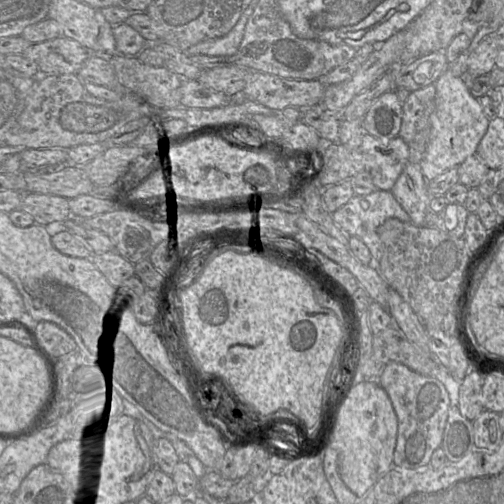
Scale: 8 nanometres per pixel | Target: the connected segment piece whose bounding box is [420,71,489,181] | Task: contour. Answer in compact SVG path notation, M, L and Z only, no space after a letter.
M445 71L437 78L434 86L436 94L430 116L430 138L420 162L426 181L432 181L449 169L458 168L466 158L474 155L489 123L489 118L483 113L476 98L469 93L460 76Z

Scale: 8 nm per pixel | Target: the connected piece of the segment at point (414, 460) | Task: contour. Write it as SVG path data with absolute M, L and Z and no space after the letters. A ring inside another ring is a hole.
M391 362L385 366L378 383L389 396L398 422L393 467L399 469L430 467L431 456L440 447L450 408L445 387L438 379L417 373L398 362Z

